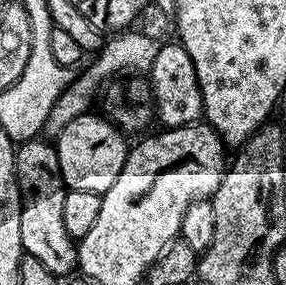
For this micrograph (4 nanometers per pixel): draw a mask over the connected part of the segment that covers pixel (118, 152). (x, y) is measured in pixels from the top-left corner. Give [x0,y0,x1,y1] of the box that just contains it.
[56,112,128,195]

